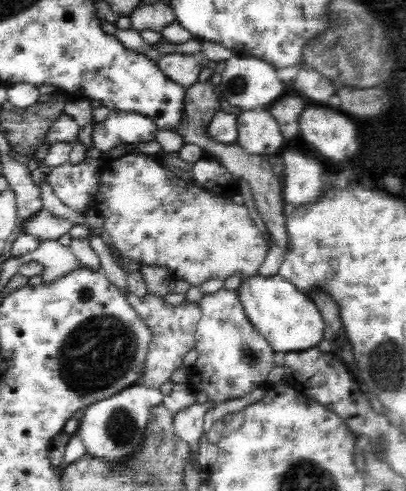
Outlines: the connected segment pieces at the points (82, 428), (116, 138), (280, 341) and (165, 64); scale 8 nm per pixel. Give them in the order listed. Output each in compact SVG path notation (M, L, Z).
M133 384L108 398L89 404L79 420L75 433L84 444L91 459L102 460L109 466L128 462L134 452L144 446L144 432L152 409L162 403L164 394L158 388Z
M112 112L101 123L93 123L92 144L103 154L119 144L155 140L158 131L154 121L141 113Z
M282 275L251 276L243 279L235 291L244 307L245 317L275 352L302 352L316 347L323 339L325 324L317 305Z
M180 52L162 55L154 63L170 80L173 80L176 84L181 84L185 89L198 81L202 69L194 55Z

